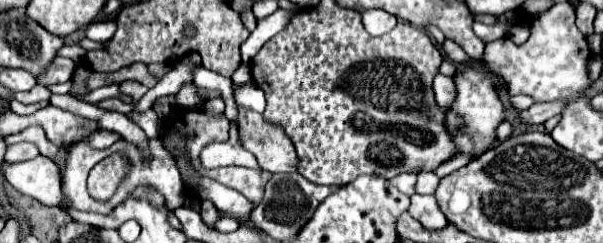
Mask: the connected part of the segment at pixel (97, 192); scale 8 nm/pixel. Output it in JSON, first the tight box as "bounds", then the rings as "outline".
{"bounds":[89,154,127,200],"outline":[[[113,154],[105,160],[101,160],[89,174],[89,194],[95,200],[109,200],[119,182],[125,178],[127,174],[127,158],[123,154]]]}

